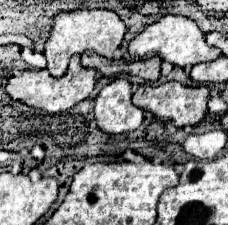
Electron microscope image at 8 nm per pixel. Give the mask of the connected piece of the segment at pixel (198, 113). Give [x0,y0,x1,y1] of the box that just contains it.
[132,82,208,128]

